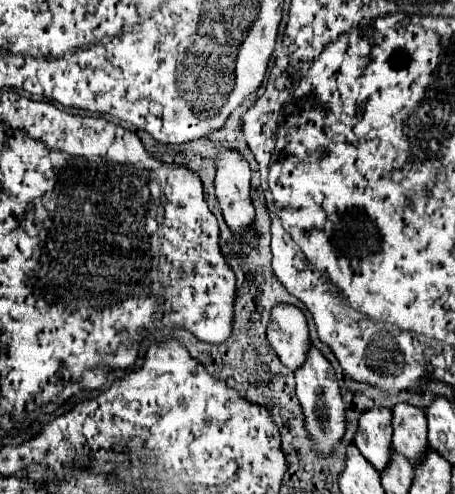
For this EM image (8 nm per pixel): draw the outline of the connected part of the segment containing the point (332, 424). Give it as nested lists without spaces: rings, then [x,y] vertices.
[[[309,346],[309,358],[305,358],[305,366],[301,370],[295,370],[295,382],[297,382],[297,398],[301,402],[305,422],[307,422],[307,432],[313,438],[313,448],[325,456],[333,450],[333,446],[341,440],[345,432],[345,406],[339,394],[339,378],[335,376],[335,370],[331,362],[323,356],[321,350],[315,346]]]

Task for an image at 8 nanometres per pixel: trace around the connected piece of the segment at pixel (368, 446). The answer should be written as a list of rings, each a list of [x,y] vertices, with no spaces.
[[[379,406],[361,412],[355,444],[377,470],[383,470],[391,454],[391,410]]]

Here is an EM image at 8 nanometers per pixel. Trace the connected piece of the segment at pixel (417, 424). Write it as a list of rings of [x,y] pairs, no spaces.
[[[401,402],[393,408],[393,448],[411,462],[417,462],[427,450],[425,412],[413,404]]]

